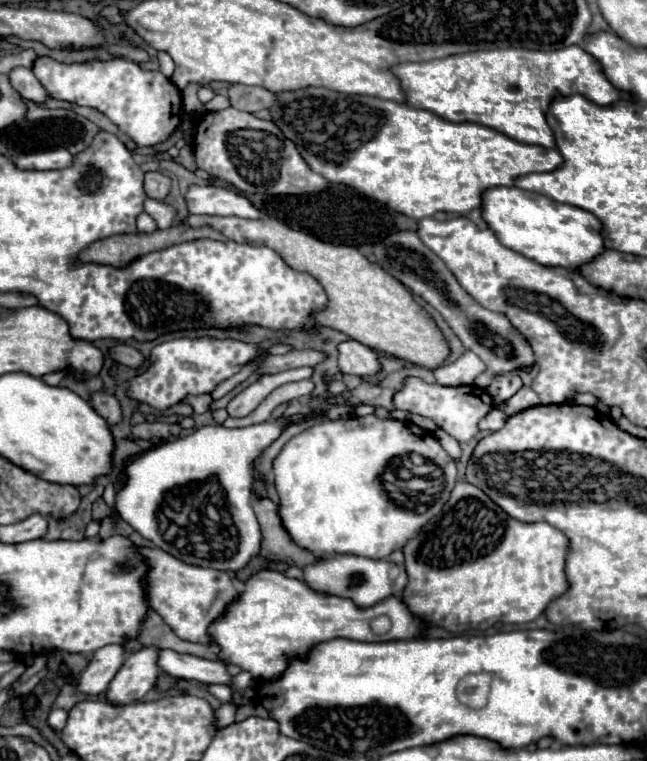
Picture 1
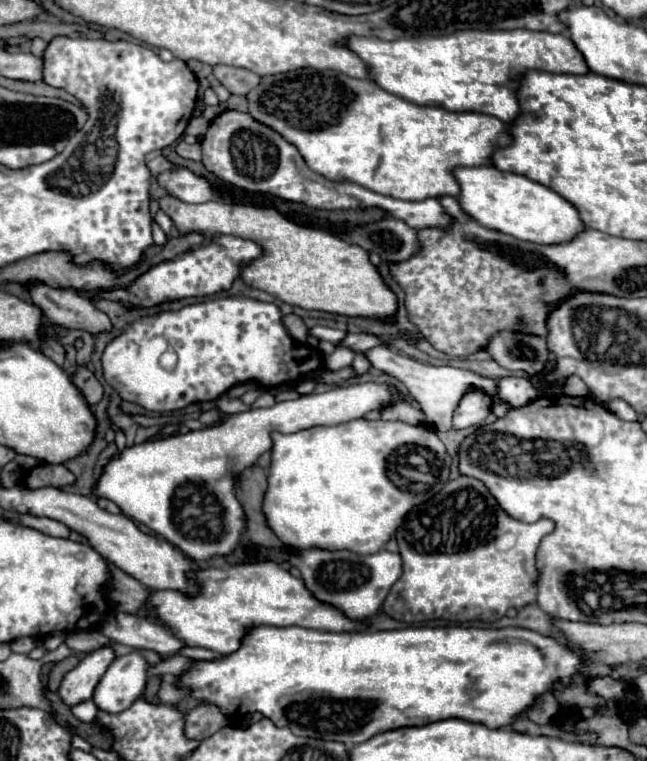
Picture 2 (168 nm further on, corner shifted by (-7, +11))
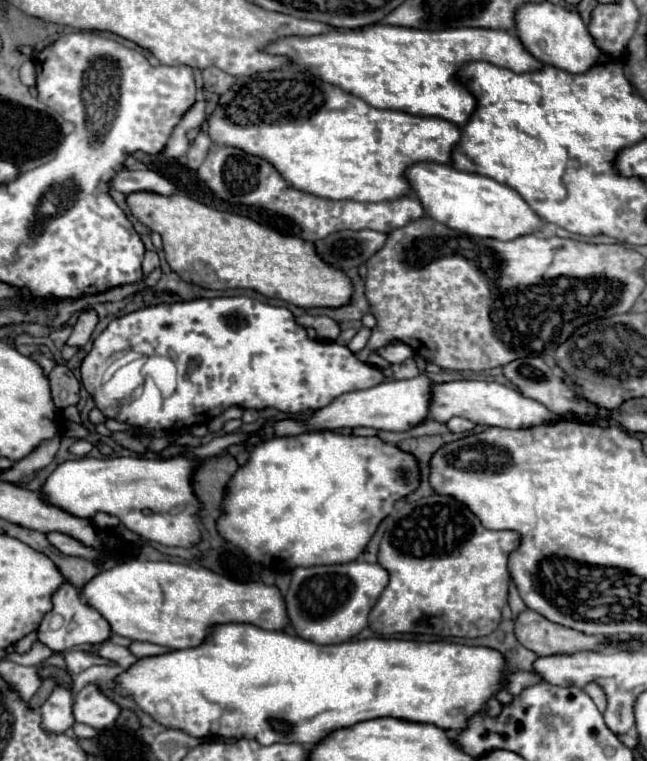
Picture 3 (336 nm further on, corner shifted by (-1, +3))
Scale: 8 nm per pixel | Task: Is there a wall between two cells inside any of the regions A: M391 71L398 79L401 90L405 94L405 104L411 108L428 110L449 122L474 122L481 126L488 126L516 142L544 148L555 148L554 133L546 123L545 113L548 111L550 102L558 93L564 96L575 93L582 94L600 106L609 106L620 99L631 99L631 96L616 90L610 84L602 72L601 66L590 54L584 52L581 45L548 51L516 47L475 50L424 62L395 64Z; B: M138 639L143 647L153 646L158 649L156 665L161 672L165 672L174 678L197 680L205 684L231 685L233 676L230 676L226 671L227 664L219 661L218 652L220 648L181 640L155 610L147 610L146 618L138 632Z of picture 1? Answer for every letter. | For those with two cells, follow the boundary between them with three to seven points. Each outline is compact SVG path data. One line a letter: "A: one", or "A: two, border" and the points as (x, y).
A: one
B: two, border (158, 649), (171, 648), (180, 653), (189, 653), (218, 660)

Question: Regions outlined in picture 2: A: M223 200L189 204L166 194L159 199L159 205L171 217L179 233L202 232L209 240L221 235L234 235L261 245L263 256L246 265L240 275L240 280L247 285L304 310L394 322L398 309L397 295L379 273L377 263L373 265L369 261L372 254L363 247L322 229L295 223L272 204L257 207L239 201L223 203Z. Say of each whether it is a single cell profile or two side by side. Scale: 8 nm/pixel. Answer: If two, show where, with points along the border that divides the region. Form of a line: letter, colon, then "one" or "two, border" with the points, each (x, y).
A: one

